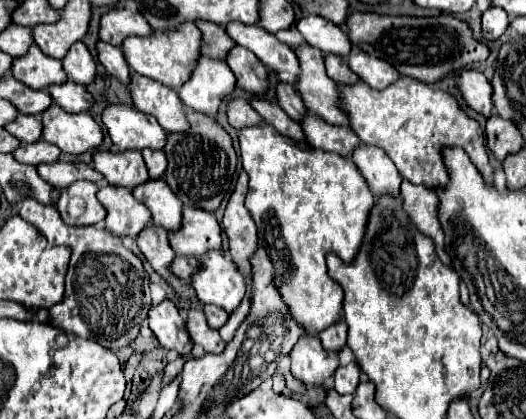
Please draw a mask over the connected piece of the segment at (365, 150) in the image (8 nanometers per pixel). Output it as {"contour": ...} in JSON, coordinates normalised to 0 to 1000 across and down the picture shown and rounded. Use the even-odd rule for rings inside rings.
{"contour":[[[688,344],[681,358],[673,358],[669,387],[688,411],[692,430],[711,468],[760,458],[764,420],[757,415],[753,396],[745,391],[745,382],[734,372],[730,358],[715,353],[715,348]]]}

